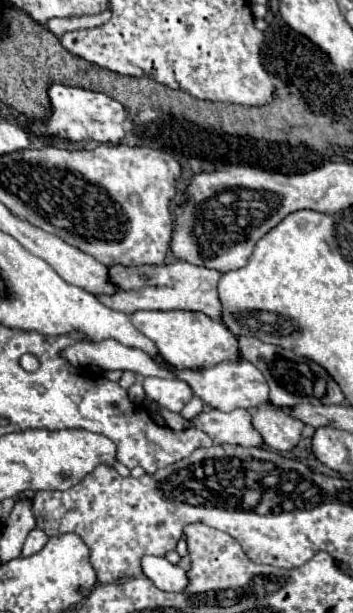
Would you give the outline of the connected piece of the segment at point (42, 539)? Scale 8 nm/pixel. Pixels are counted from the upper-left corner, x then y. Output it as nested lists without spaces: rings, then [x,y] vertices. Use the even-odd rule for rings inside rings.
[[[32,529],[26,537],[26,543],[24,543],[24,549],[22,549],[22,555],[34,555],[38,553],[48,541],[48,535],[42,531],[42,529]]]

